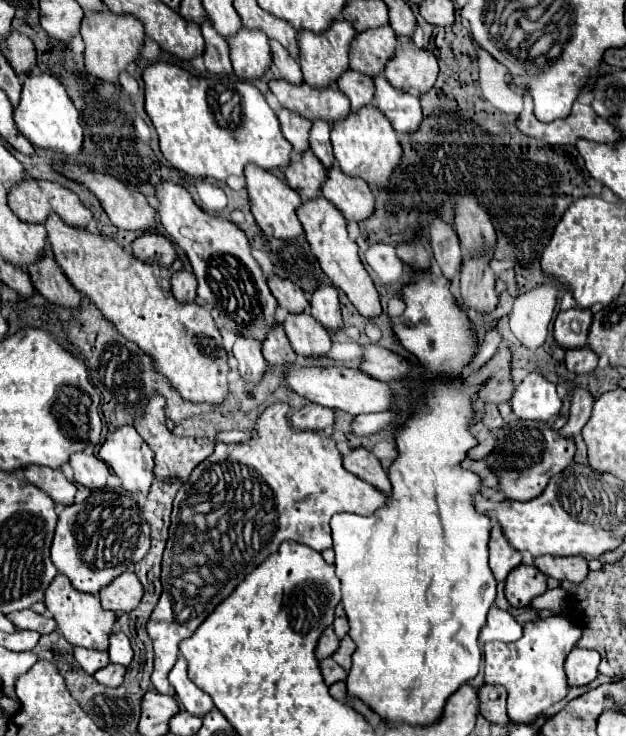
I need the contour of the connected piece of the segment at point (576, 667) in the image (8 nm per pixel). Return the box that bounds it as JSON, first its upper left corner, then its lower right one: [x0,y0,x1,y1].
[564,647,600,687]

